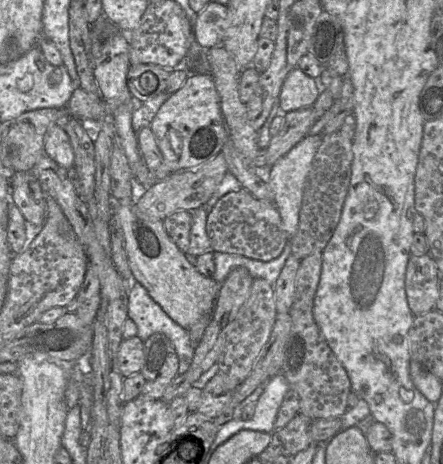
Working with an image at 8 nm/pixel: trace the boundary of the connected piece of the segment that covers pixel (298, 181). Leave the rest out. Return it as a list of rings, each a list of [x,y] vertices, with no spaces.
[[[320,134],[305,136],[265,172],[268,185],[274,196],[273,203],[280,214],[283,229],[289,238],[292,238],[298,231],[305,182],[321,142],[322,135]]]

